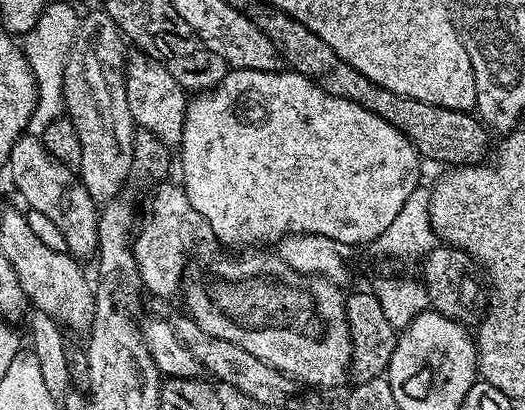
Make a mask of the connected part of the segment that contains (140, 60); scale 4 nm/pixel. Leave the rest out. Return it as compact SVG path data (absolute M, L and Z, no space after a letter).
M133 51L124 66L126 102L130 106L133 125L137 129L154 134L165 146L179 146L182 142L182 126L188 109L189 93L154 58Z

